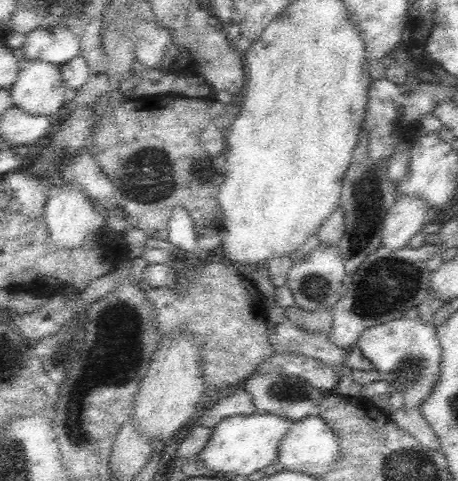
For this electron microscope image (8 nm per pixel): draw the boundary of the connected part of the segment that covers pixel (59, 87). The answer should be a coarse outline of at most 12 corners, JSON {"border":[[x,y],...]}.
{"border":[[24,61],[14,107],[52,118],[66,104],[59,65]]}

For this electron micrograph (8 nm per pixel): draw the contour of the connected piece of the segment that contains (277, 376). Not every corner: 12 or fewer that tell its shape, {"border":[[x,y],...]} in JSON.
{"border":[[275,369],[245,389],[256,411],[302,420],[321,391]]}

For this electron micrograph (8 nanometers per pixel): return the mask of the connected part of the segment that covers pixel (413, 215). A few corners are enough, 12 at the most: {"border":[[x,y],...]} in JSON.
{"border":[[400,197],[384,217],[382,245],[406,247],[431,217],[420,197]]}

